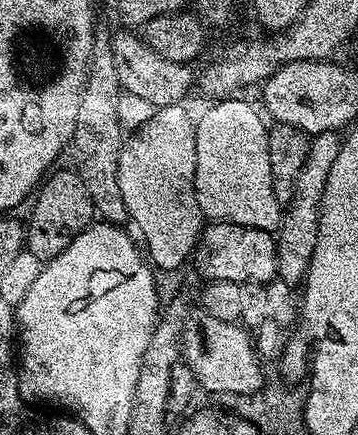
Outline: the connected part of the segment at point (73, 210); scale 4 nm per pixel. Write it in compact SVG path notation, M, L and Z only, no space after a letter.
M74 170L59 171L56 175L48 174L42 180L34 199L31 220L26 220L25 223L25 249L33 253L33 257L44 261L56 259L58 255L65 253L65 249L73 245L77 236L85 228L92 226L97 215L89 197L89 189L85 189L85 181L81 181L81 177Z

